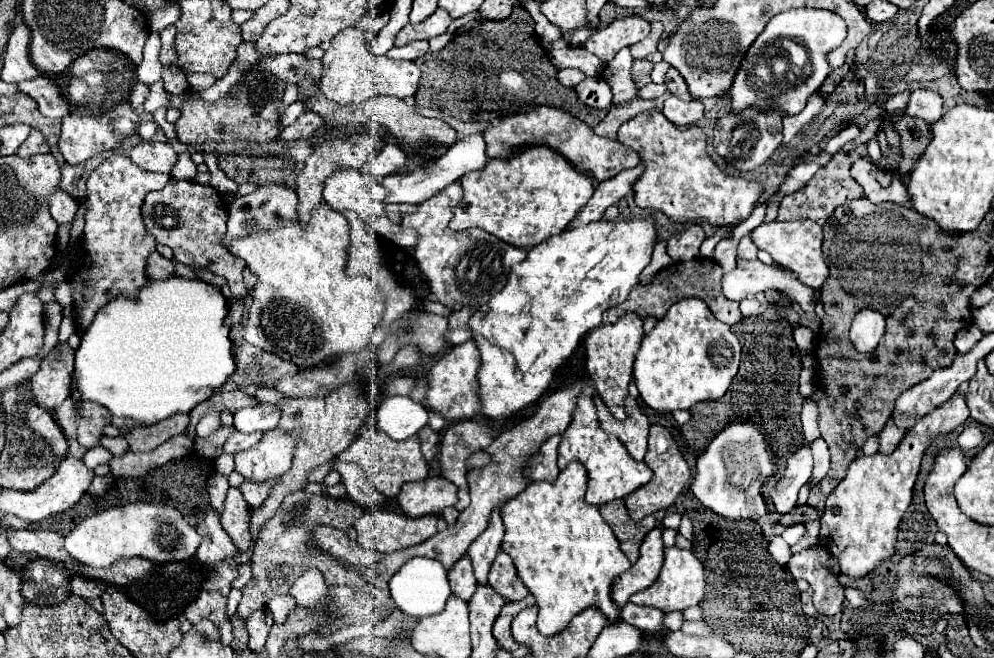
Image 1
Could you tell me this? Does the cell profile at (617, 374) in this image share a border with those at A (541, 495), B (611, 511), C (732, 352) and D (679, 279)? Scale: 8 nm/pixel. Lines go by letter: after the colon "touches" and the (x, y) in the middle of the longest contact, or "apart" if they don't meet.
A: apart
B: apart
C: touches (634, 357)
D: touches (633, 312)

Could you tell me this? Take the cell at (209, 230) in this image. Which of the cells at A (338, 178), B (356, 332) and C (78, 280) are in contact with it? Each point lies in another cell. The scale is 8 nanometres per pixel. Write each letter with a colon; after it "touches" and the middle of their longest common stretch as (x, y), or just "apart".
A: apart
B: touches (237, 257)
C: touches (141, 211)

